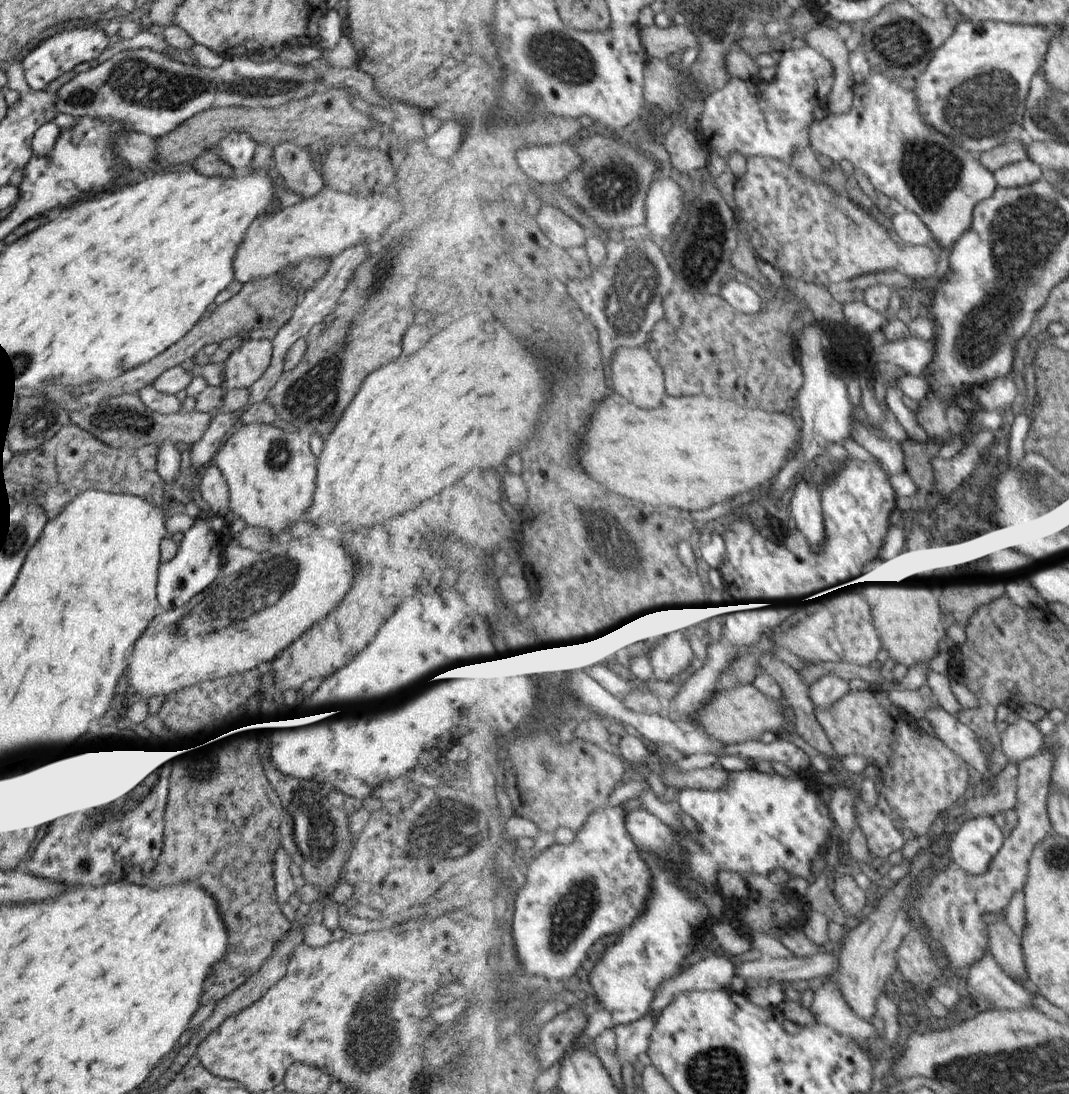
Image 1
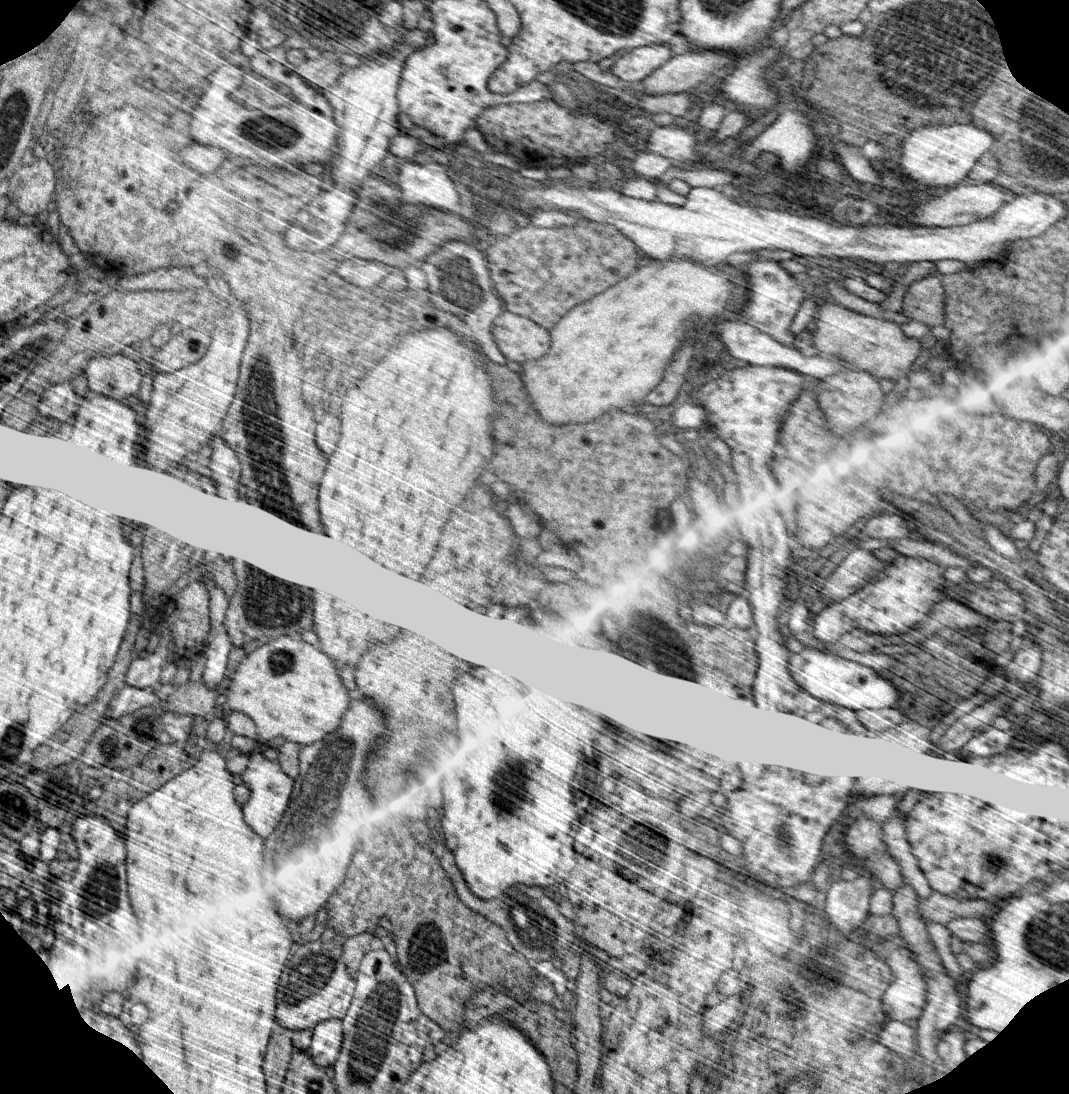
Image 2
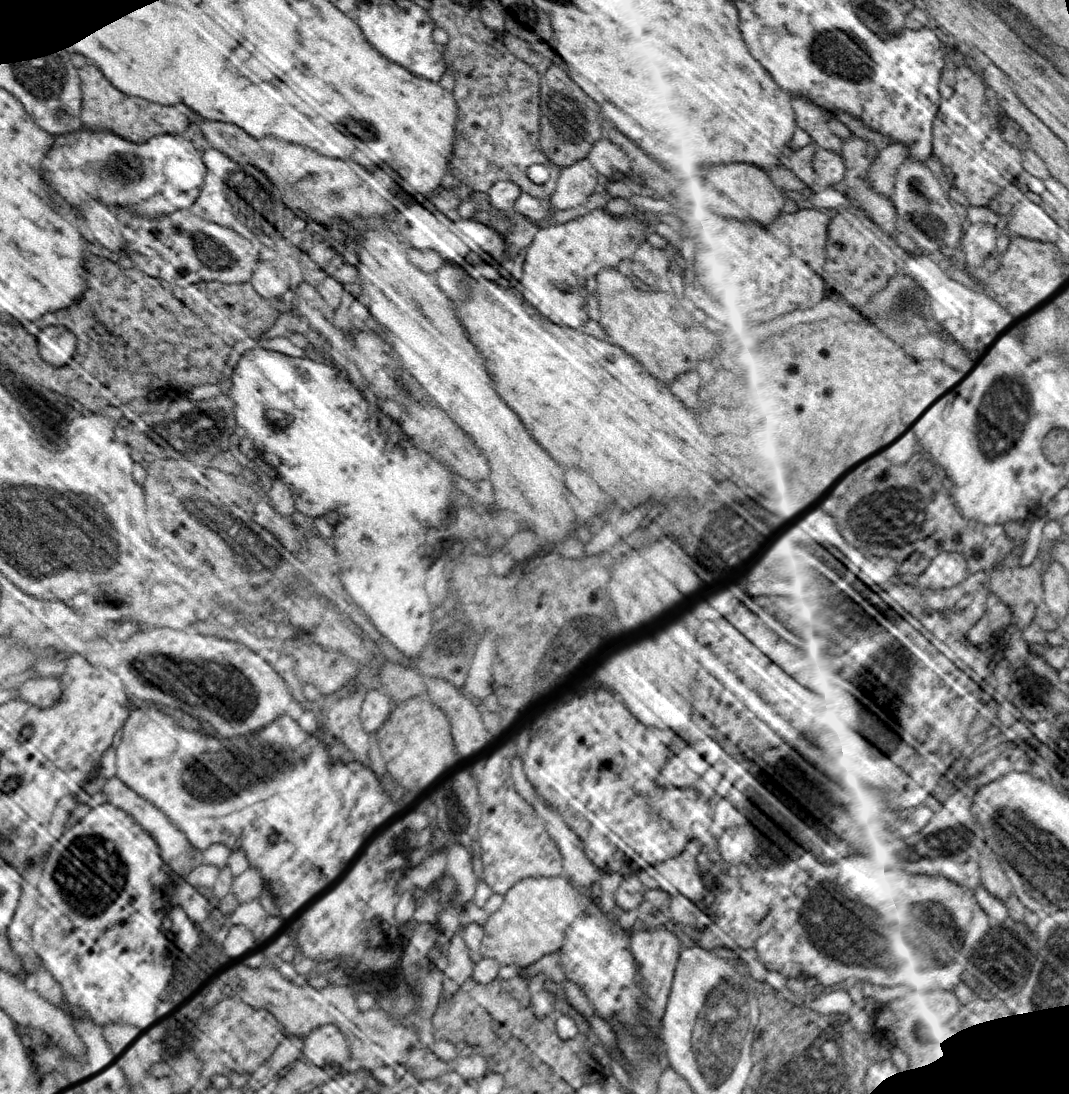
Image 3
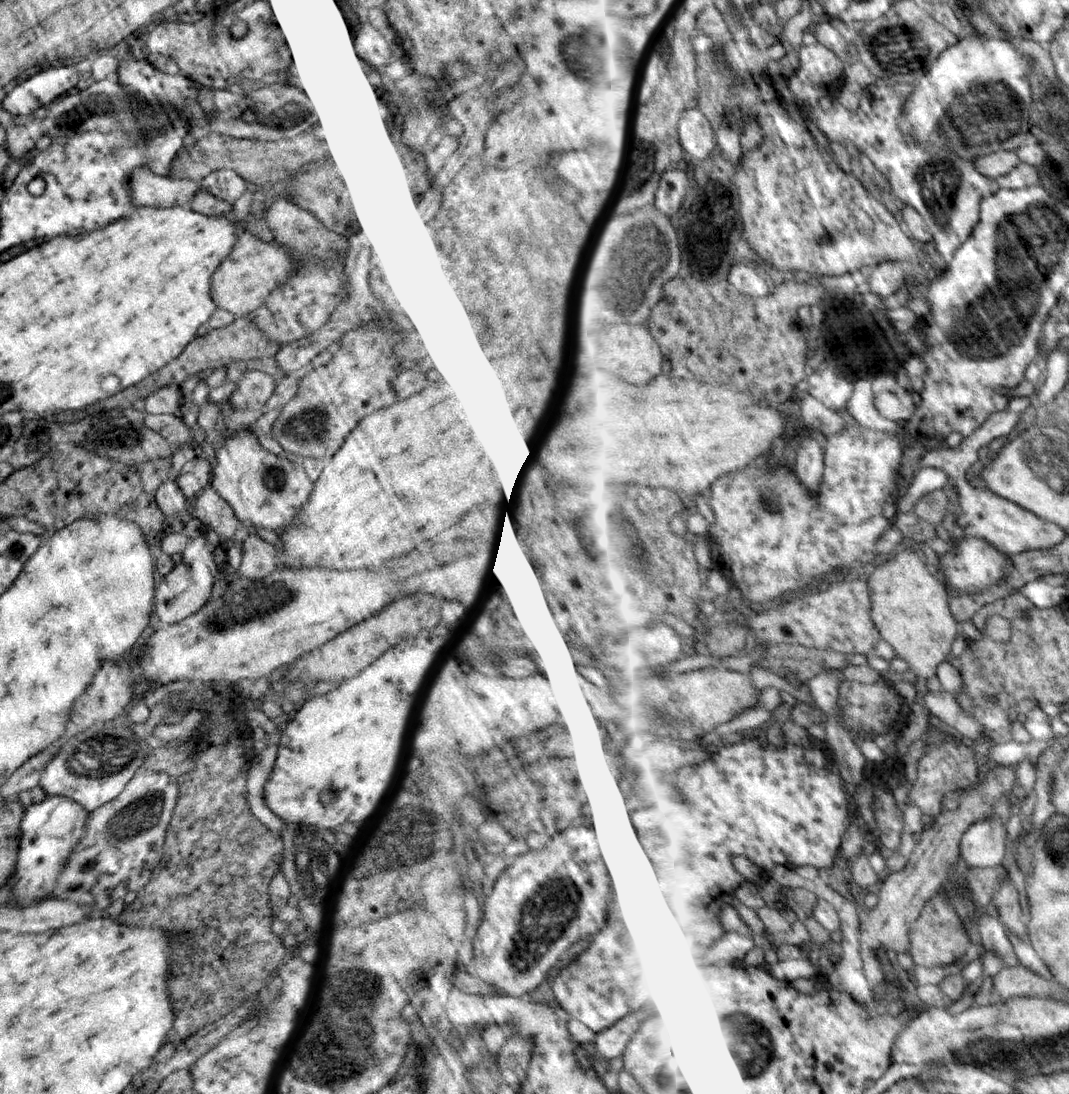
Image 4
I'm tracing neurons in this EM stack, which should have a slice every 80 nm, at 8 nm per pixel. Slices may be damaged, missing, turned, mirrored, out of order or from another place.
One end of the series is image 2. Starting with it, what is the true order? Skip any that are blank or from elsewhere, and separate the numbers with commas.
2, 1, 4, 3

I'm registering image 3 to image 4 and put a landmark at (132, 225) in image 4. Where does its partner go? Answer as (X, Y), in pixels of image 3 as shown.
(770, 85)

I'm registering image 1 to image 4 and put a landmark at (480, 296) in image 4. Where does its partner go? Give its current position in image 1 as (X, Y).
(432, 275)

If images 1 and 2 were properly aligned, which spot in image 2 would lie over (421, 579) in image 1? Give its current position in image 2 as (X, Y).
(457, 666)

